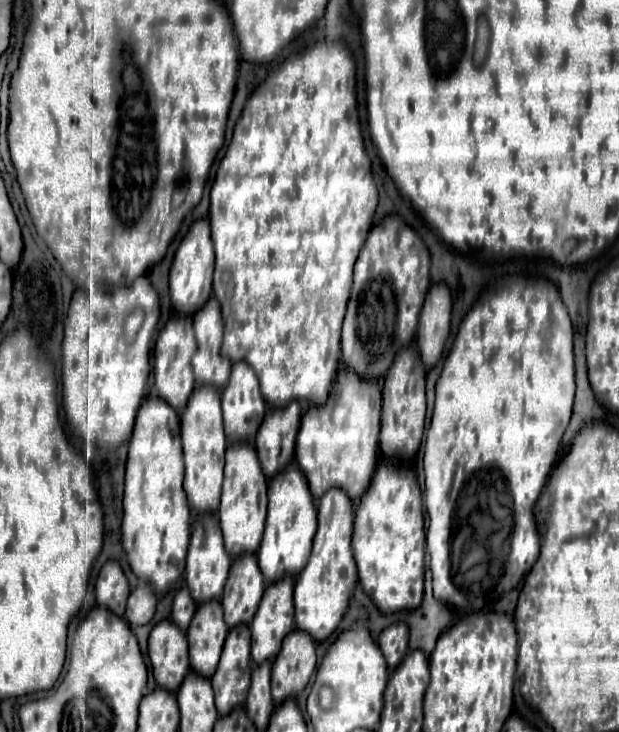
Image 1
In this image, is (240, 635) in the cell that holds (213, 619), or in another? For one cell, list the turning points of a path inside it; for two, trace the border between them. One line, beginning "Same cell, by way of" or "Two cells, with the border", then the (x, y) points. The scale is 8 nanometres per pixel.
Two cells, with the border (210, 678), (217, 671), (217, 666), (219, 660), (221, 659), (221, 652), (226, 637), (228, 636), (229, 628)

